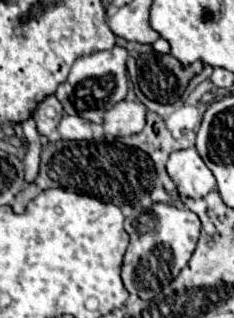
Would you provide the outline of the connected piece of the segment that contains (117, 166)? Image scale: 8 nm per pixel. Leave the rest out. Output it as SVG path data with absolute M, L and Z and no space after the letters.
M100 138L90 142L58 140L54 144L44 146L40 174L34 184L40 190L62 188L68 192L100 198L102 202L112 202L116 206L132 206L150 194L154 182L156 182L156 172L148 154L144 154L138 148L124 146L118 140Z

